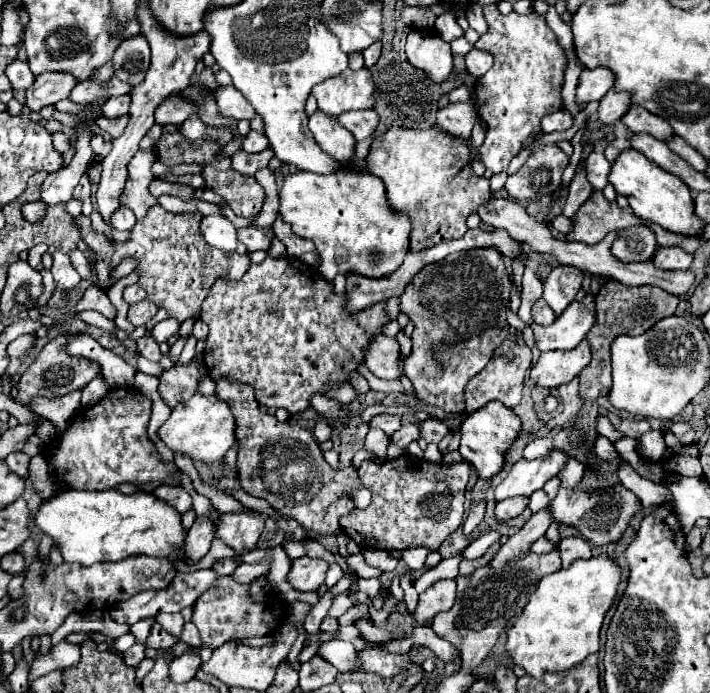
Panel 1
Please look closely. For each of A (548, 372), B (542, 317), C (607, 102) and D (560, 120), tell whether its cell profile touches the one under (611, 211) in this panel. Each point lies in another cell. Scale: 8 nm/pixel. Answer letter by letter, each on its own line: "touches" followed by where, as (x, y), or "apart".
A: apart
B: apart
C: apart
D: apart

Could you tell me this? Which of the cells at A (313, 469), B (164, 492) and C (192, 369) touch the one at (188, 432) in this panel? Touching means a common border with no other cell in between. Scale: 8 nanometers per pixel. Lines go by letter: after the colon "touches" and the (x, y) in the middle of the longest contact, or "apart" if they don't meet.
A: touches (230, 412)
B: apart
C: touches (186, 401)

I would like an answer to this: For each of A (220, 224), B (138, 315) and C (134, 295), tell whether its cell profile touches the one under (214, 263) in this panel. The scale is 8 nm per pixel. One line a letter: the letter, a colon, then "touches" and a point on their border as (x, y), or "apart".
A: touches (209, 244)
B: touches (152, 302)
C: touches (143, 289)

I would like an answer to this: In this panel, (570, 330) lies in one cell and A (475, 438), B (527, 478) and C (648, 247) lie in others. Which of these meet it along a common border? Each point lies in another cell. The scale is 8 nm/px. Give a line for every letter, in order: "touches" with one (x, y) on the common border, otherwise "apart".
A: apart
B: apart
C: apart

